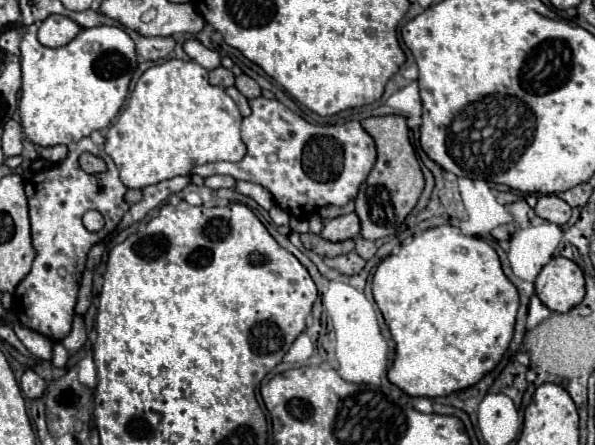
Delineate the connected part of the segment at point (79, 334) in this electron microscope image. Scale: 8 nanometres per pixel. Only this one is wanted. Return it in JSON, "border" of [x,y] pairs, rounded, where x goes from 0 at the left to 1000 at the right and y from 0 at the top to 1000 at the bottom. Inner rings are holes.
{"border":[[[124,708],[124,726],[121,726],[121,744],[101,766],[114,793],[128,793],[145,766],[145,735],[141,735],[141,712],[138,708]]]}

